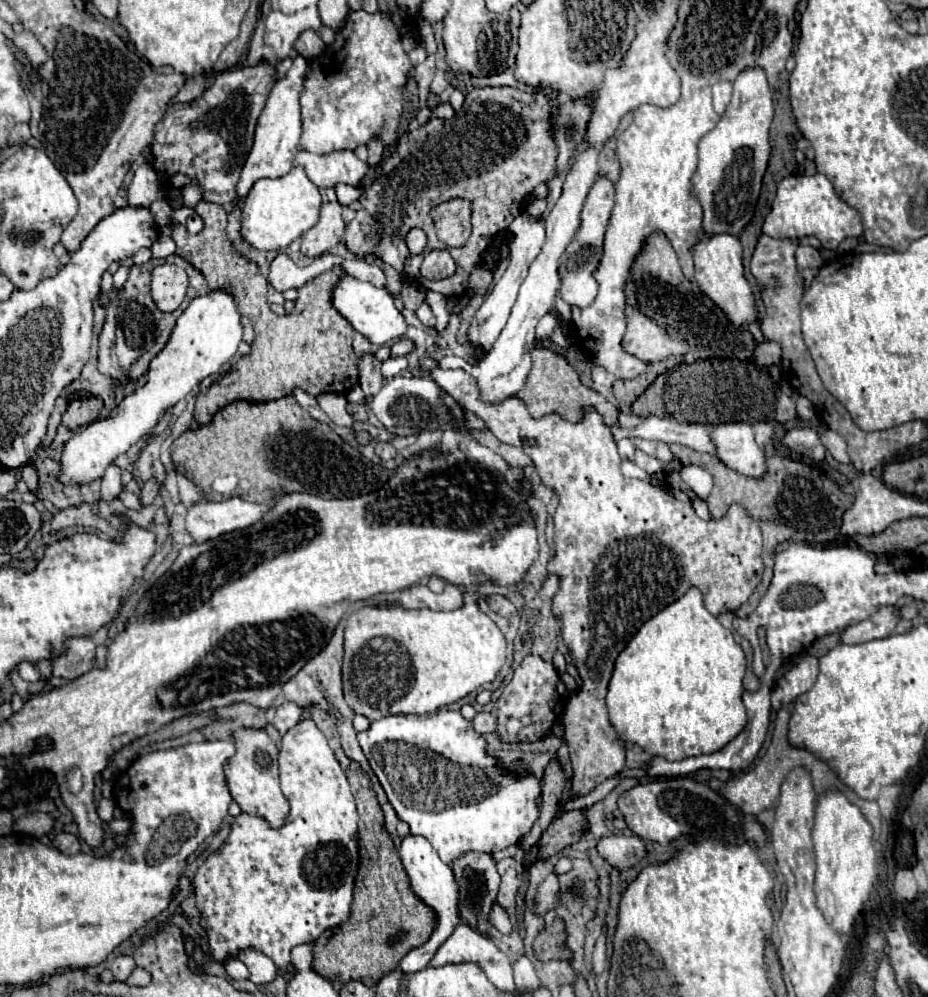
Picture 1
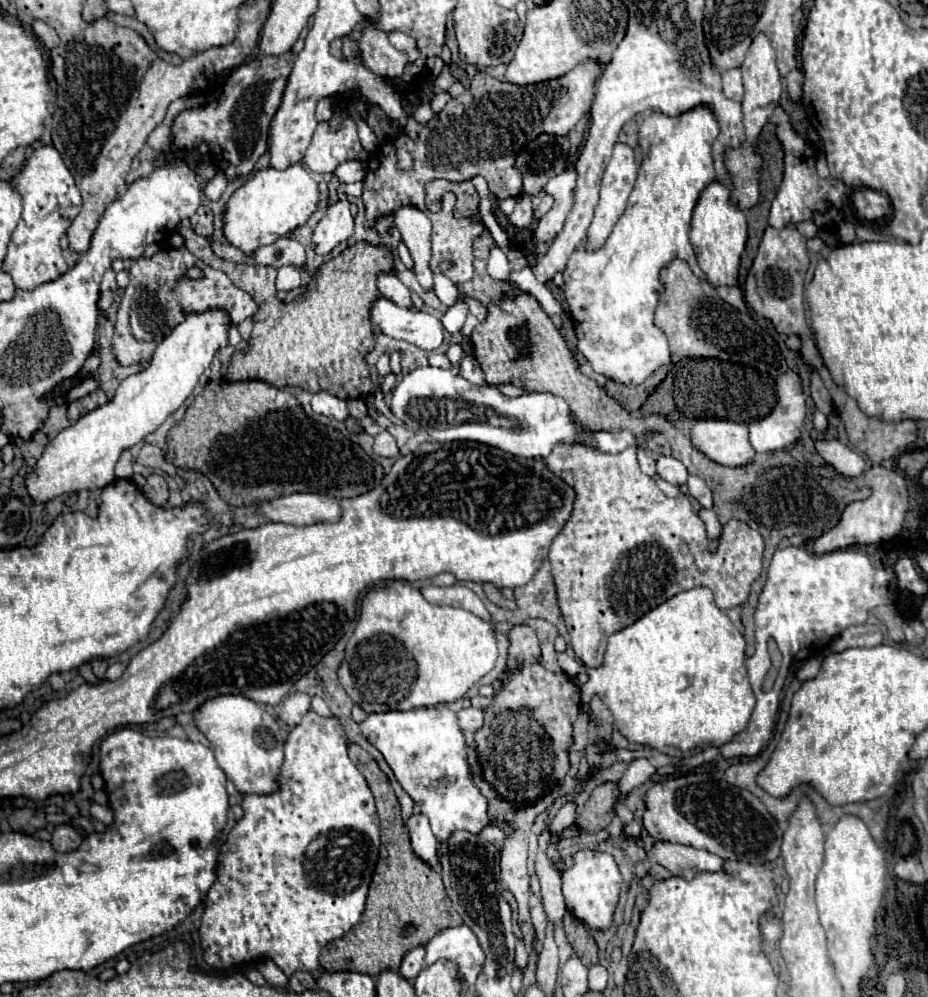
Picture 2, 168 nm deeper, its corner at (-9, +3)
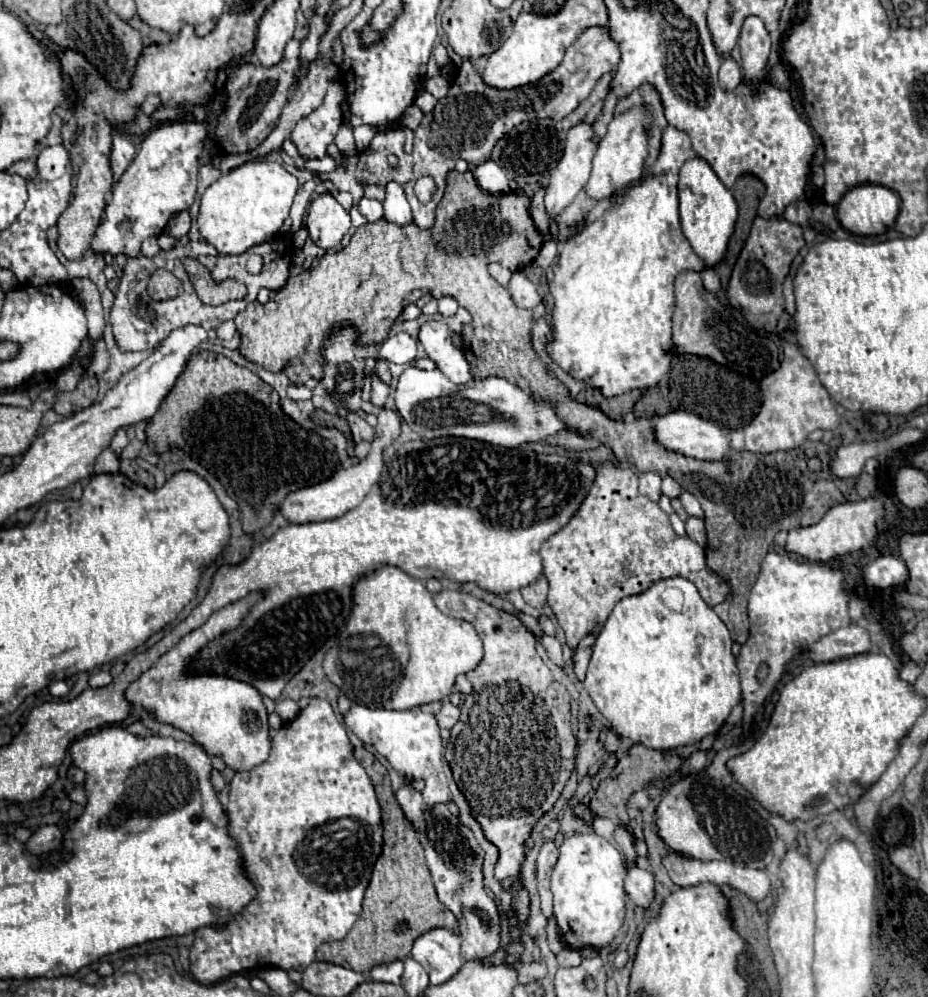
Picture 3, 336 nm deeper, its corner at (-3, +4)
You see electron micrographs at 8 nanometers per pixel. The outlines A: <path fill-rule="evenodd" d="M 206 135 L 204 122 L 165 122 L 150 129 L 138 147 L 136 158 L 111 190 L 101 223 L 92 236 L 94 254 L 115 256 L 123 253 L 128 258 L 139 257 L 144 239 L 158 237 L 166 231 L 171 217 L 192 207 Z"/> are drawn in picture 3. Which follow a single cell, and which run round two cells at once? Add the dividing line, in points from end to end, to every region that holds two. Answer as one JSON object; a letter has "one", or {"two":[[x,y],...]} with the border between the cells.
{"A":"one"}

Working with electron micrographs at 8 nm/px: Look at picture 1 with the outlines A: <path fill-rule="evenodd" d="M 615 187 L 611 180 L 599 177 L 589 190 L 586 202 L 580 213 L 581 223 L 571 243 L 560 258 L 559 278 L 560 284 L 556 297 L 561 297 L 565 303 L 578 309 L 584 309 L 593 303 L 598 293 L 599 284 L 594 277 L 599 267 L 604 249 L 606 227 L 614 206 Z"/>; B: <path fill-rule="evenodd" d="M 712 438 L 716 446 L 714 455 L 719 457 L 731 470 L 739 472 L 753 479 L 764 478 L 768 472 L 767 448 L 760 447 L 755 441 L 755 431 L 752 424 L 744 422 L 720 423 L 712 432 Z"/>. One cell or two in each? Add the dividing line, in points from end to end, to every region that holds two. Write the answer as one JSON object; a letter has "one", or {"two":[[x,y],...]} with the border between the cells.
{"A":"one","B":"one"}

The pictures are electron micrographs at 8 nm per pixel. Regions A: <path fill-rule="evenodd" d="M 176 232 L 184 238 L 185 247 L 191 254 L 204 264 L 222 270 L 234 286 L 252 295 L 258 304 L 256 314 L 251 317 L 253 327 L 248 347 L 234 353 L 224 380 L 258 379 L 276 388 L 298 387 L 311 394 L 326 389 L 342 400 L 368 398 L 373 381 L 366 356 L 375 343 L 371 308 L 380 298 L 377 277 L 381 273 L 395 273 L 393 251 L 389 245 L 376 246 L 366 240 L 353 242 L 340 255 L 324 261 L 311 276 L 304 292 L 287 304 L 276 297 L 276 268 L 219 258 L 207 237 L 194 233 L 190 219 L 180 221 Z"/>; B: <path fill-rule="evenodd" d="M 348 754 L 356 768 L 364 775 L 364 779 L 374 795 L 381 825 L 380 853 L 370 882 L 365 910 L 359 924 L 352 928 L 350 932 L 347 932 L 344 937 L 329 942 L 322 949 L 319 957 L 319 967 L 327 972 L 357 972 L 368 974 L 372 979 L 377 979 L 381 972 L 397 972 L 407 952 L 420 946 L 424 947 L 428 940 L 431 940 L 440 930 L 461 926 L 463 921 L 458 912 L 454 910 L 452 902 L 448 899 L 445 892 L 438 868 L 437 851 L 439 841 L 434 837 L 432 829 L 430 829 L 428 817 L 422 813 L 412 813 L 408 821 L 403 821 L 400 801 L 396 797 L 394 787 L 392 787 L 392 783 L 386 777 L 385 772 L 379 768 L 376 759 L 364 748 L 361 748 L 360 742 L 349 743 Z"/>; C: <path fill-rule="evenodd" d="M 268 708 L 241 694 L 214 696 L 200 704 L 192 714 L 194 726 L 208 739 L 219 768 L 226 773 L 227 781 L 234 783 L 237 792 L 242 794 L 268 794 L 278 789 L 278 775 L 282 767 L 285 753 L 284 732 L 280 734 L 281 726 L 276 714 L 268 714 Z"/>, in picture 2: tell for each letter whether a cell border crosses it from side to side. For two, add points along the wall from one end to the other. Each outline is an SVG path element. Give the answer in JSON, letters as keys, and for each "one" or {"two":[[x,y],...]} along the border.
{"A":"one","B":{"two":[[405,821],[404,824],[408,830],[411,849],[437,868]]},"C":"one"}

